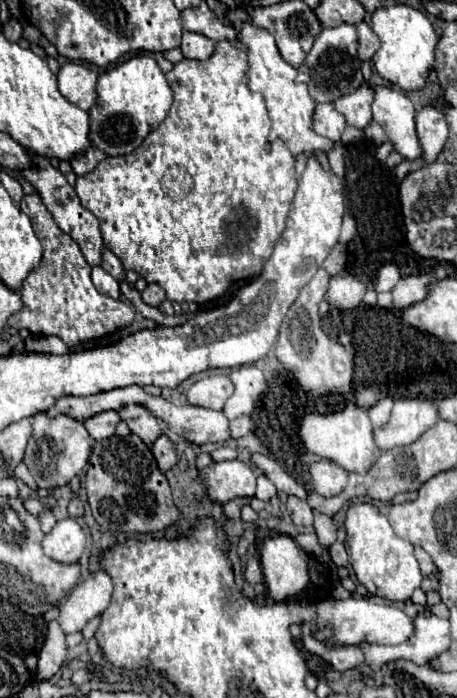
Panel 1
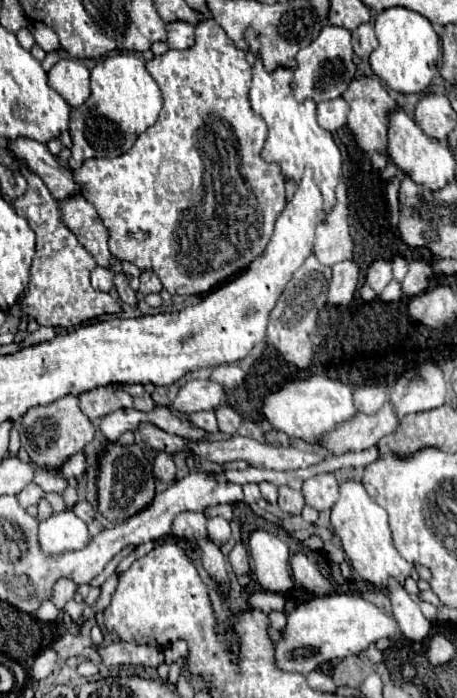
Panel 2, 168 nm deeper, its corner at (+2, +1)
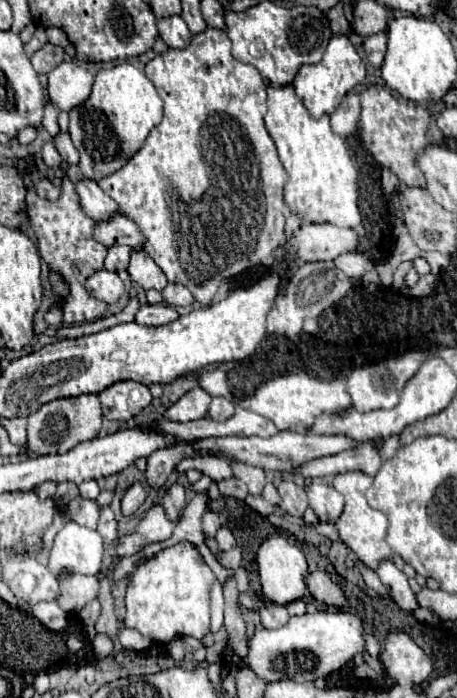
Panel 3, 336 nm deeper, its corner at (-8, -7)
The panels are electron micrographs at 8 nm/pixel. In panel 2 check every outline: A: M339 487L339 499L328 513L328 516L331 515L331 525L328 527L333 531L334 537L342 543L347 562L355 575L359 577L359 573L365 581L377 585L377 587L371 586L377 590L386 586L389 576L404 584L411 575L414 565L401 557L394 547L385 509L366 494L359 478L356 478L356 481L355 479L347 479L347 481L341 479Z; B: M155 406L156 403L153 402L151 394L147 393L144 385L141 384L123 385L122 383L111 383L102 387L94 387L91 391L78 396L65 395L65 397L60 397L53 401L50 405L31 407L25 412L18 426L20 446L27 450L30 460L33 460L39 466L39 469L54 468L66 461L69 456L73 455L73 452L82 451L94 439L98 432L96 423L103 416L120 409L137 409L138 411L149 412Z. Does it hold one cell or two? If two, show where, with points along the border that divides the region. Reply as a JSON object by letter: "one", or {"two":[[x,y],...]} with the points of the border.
{"A":"one","B":{"two":[[78,396],[79,407],[95,423]]}}

